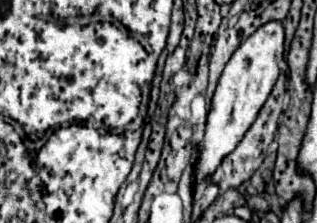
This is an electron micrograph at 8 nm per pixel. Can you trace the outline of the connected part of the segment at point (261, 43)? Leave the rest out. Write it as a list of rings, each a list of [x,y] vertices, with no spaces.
[[[270,20],[264,26],[260,26],[230,58],[226,64],[212,104],[208,112],[208,122],[206,122],[206,136],[204,136],[204,148],[200,152],[200,160],[196,164],[196,178],[204,180],[216,166],[220,164],[220,158],[224,154],[230,154],[236,148],[236,142],[244,138],[248,126],[256,120],[262,104],[270,96],[276,78],[280,74],[280,60],[284,54],[284,22],[282,20]]]

